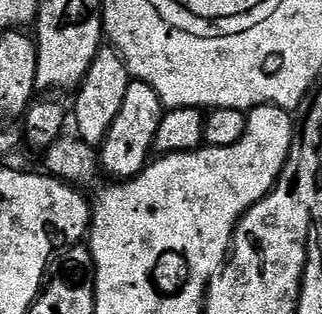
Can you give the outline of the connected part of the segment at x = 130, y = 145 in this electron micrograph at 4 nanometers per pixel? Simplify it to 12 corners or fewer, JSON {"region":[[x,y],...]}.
{"region":[[128,85],[100,147],[115,180],[147,167],[163,114],[152,85]]}

